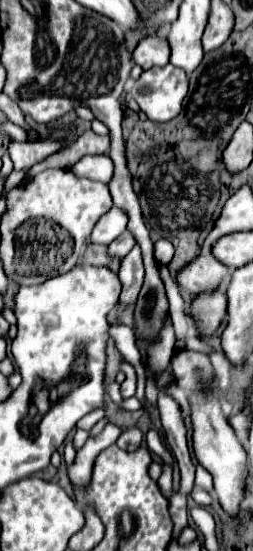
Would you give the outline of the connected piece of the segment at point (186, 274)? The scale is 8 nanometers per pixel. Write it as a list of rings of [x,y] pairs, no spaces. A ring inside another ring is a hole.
[[[200,252],[184,268],[180,268],[176,280],[180,290],[198,294],[198,290],[212,290],[214,286],[220,286],[228,274],[230,270],[222,266],[222,262],[212,258],[210,252]]]

